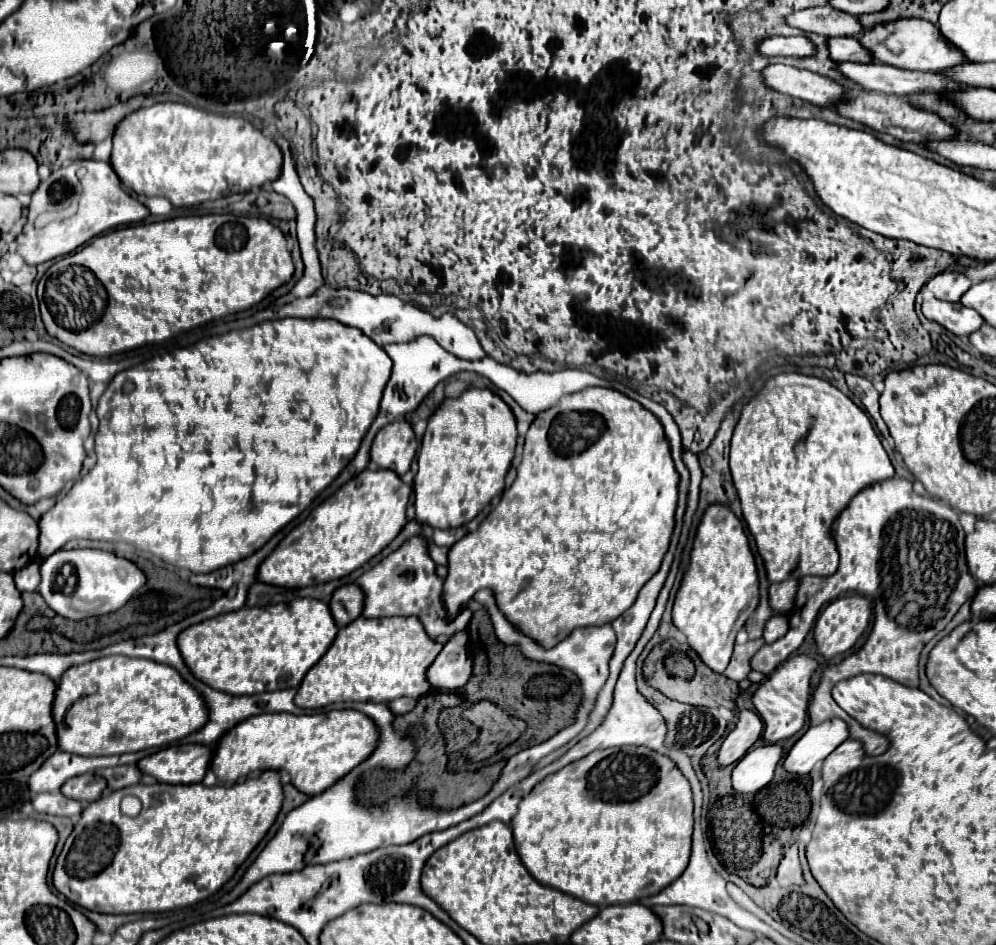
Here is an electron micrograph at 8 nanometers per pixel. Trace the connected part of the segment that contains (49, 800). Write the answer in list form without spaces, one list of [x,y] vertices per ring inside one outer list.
[[[39,793],[33,797],[33,807],[39,813],[49,815],[63,815],[63,817],[75,817],[81,815],[83,803],[75,799],[67,799],[63,793]]]

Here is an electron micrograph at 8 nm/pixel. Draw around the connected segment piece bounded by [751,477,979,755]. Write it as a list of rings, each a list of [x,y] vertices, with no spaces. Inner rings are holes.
[[[893,477],[893,479],[881,481],[877,485],[863,489],[859,495],[853,497],[853,501],[845,509],[845,513],[841,513],[841,517],[833,525],[833,533],[835,533],[839,555],[841,555],[837,573],[823,577],[823,579],[819,579],[819,577],[803,577],[801,579],[799,591],[797,591],[797,601],[795,601],[795,607],[789,615],[787,635],[781,637],[779,641],[775,641],[773,645],[765,645],[757,653],[757,657],[753,657],[751,665],[755,671],[761,671],[761,673],[775,671],[795,649],[799,649],[799,645],[803,643],[803,639],[807,637],[811,627],[815,625],[821,607],[825,603],[833,601],[835,597],[839,597],[841,593],[855,591],[859,595],[871,597],[875,603],[873,616],[873,624],[875,625],[872,626],[869,639],[865,641],[865,645],[857,653],[847,656],[837,665],[825,667],[823,679],[821,679],[819,687],[815,689],[815,695],[813,695],[811,705],[809,705],[809,719],[811,719],[811,725],[819,725],[827,719],[841,717],[849,725],[851,739],[861,741],[867,755],[879,755],[879,753],[885,753],[889,749],[889,739],[871,731],[871,729],[865,729],[853,717],[849,717],[845,711],[837,711],[837,703],[831,697],[833,685],[837,685],[843,679],[861,675],[861,673],[879,673],[879,675],[885,675],[897,683],[903,683],[909,687],[919,687],[919,657],[921,657],[923,647],[939,631],[943,631],[947,627],[947,623],[955,617],[955,613],[961,609],[961,605],[965,601],[975,597],[979,585],[973,581],[973,577],[969,575],[969,569],[967,569],[965,545],[963,545],[965,531],[961,527],[959,515],[941,501],[917,495],[911,487],[911,481],[907,481],[907,479]]]

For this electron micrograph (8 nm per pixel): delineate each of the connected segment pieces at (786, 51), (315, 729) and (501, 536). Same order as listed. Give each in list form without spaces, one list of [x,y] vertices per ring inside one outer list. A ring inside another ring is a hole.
[[[805,35],[799,37],[767,37],[761,41],[759,51],[763,55],[783,55],[783,57],[813,57],[817,47]]]
[[[341,709],[317,715],[291,715],[291,713],[265,713],[249,717],[231,729],[215,747],[211,771],[225,783],[237,783],[253,771],[285,769],[291,773],[293,785],[305,795],[317,795],[333,781],[341,781],[361,761],[369,759],[377,749],[379,727],[377,723],[355,709]]]
[[[589,387],[579,393],[561,397],[561,401],[555,407],[539,413],[531,423],[525,439],[523,459],[521,465],[517,467],[517,479],[513,481],[509,491],[501,495],[501,501],[489,513],[489,517],[479,525],[477,531],[465,535],[463,539],[459,539],[455,545],[449,547],[449,555],[447,555],[449,573],[443,587],[443,601],[447,611],[461,611],[467,605],[467,601],[473,597],[473,593],[477,593],[483,587],[489,587],[493,589],[497,605],[505,613],[505,617],[509,617],[511,623],[515,623],[521,631],[529,633],[529,637],[539,641],[545,649],[551,649],[557,643],[561,643],[577,627],[611,623],[633,605],[645,581],[649,581],[649,577],[653,577],[653,573],[657,573],[657,569],[661,567],[661,561],[669,549],[671,535],[675,529],[675,511],[679,501],[678,485],[679,473],[673,465],[671,447],[665,437],[663,425],[641,403],[615,389],[603,389],[603,387]]]

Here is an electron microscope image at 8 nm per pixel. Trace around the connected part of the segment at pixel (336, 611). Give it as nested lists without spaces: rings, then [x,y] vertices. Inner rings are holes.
[[[357,583],[339,587],[329,603],[333,619],[339,627],[345,627],[351,621],[355,621],[363,613],[363,605],[365,605],[365,595],[361,587],[357,587]]]

